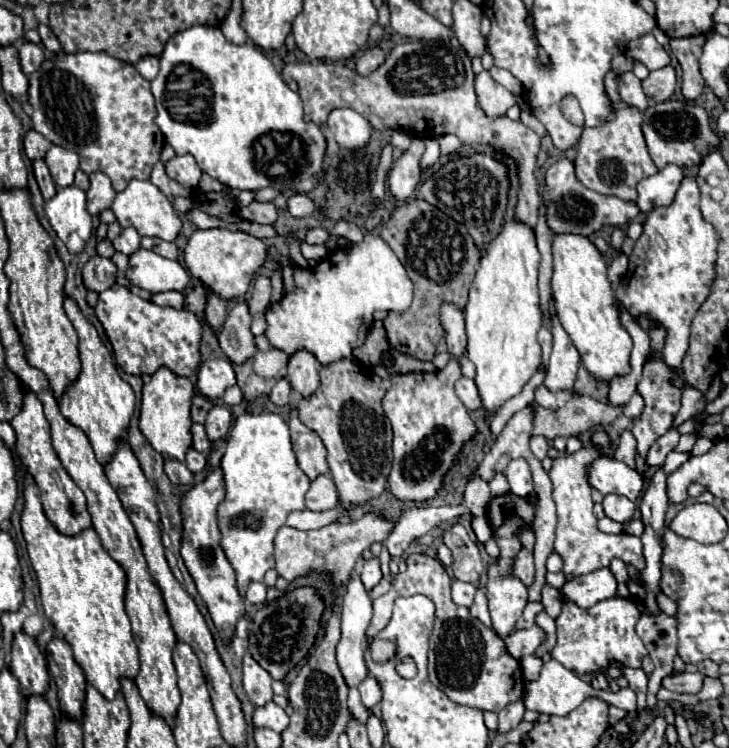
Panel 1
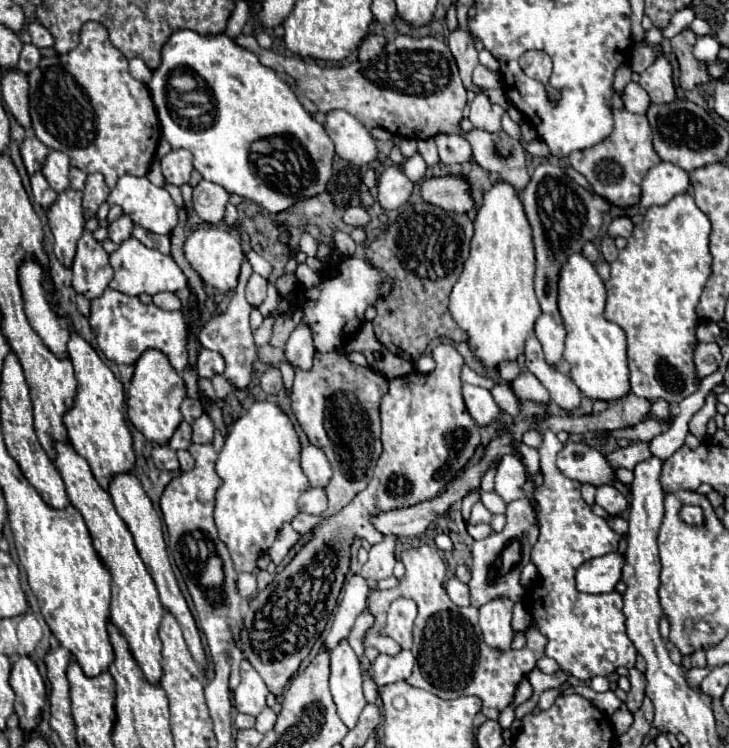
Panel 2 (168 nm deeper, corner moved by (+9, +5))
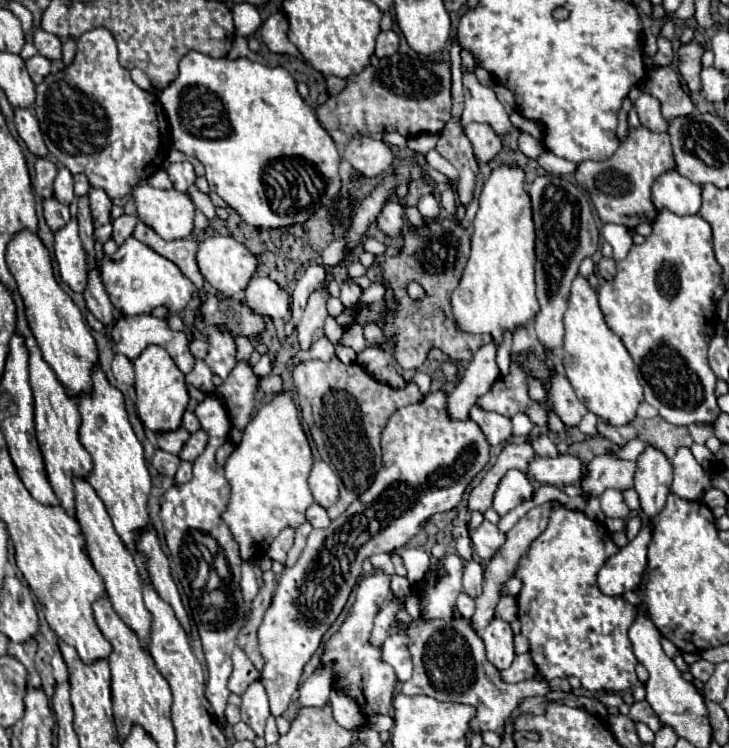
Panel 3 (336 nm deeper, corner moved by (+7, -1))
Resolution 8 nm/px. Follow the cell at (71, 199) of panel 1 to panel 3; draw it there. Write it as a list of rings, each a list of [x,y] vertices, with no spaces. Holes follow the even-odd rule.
[[[71,217],[71,221],[55,233],[55,259],[59,263],[61,279],[75,293],[83,293],[87,285],[89,261],[87,261],[87,253],[83,249],[83,243],[77,231],[75,217]]]

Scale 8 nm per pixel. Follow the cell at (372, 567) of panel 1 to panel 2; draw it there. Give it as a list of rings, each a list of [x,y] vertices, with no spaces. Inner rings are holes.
[[[351,575],[345,579],[345,597],[339,605],[333,627],[331,627],[329,635],[325,637],[327,651],[331,651],[341,639],[345,639],[349,635],[357,615],[361,615],[365,611],[367,593],[369,593],[369,585],[361,575]]]

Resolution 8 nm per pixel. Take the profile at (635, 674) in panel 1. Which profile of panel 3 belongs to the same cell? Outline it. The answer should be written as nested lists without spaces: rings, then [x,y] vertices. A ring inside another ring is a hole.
[[[647,701],[633,703],[633,705],[631,705],[631,711],[629,711],[629,717],[631,717],[633,721],[641,721],[641,723],[645,723],[651,731],[657,731],[657,729],[661,727],[659,717],[653,713],[653,709],[651,709],[651,705],[649,705]]]

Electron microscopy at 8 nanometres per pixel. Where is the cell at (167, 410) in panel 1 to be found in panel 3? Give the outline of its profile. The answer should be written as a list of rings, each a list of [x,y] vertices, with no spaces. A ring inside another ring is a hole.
[[[147,345],[145,351],[133,361],[135,367],[135,395],[137,413],[145,427],[151,431],[173,431],[181,425],[189,395],[185,385],[185,375],[179,371],[171,355],[159,345]]]

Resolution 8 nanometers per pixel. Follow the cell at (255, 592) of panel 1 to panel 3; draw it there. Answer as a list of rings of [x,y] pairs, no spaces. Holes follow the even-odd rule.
[[[245,559],[245,561],[241,563],[241,571],[243,571],[243,575],[241,575],[241,591],[243,591],[243,599],[245,599],[245,601],[253,601],[253,597],[255,597],[257,591],[259,591],[253,565],[255,565],[253,559]]]

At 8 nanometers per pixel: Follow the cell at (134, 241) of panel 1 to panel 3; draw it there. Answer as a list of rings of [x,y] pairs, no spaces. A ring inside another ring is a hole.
[[[121,215],[119,219],[115,219],[113,221],[113,241],[117,245],[121,245],[127,237],[131,237],[135,223],[137,223],[137,217],[133,217],[133,215]]]

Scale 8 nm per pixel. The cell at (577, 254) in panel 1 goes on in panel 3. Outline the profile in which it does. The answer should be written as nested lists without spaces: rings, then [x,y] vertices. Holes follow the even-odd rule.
[[[581,275],[575,277],[569,295],[569,309],[565,313],[565,345],[563,367],[581,403],[599,419],[613,427],[629,425],[643,401],[643,387],[637,383],[633,359],[621,339],[607,327],[597,303],[597,293]]]

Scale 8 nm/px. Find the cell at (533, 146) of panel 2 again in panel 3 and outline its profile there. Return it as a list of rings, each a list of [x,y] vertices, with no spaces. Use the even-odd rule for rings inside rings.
[[[545,151],[545,153],[537,159],[537,163],[539,163],[547,173],[553,173],[553,175],[567,175],[567,173],[573,173],[573,171],[577,169],[575,163],[565,161],[565,159],[561,159],[561,157],[557,157],[557,155],[549,153],[549,151]]]

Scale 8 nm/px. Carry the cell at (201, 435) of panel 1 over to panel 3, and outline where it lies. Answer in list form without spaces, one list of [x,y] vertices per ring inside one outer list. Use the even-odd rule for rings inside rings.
[[[179,427],[175,431],[163,431],[163,433],[159,433],[157,435],[157,445],[159,445],[159,449],[177,455],[187,439],[189,439],[189,433],[183,427]]]

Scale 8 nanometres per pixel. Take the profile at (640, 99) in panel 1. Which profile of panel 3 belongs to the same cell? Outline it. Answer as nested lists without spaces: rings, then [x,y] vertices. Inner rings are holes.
[[[641,93],[641,97],[637,99],[635,107],[637,107],[637,113],[639,113],[641,125],[645,129],[651,129],[651,131],[657,131],[657,133],[667,131],[667,121],[661,115],[661,103],[653,95]]]

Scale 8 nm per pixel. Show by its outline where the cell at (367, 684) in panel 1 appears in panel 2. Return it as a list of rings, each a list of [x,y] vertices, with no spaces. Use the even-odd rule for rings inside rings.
[[[401,651],[395,657],[387,657],[387,655],[379,655],[377,661],[371,665],[371,669],[367,671],[369,677],[379,685],[387,685],[387,683],[397,683],[403,679],[409,679],[411,671],[415,665],[415,657],[411,651]]]

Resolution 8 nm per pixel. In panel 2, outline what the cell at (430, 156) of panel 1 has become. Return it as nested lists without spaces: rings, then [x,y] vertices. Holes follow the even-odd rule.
[[[415,153],[413,157],[403,159],[401,169],[403,169],[403,173],[405,173],[405,175],[407,175],[411,181],[419,181],[419,179],[425,175],[427,163],[425,163],[425,159],[423,159],[419,153]]]

